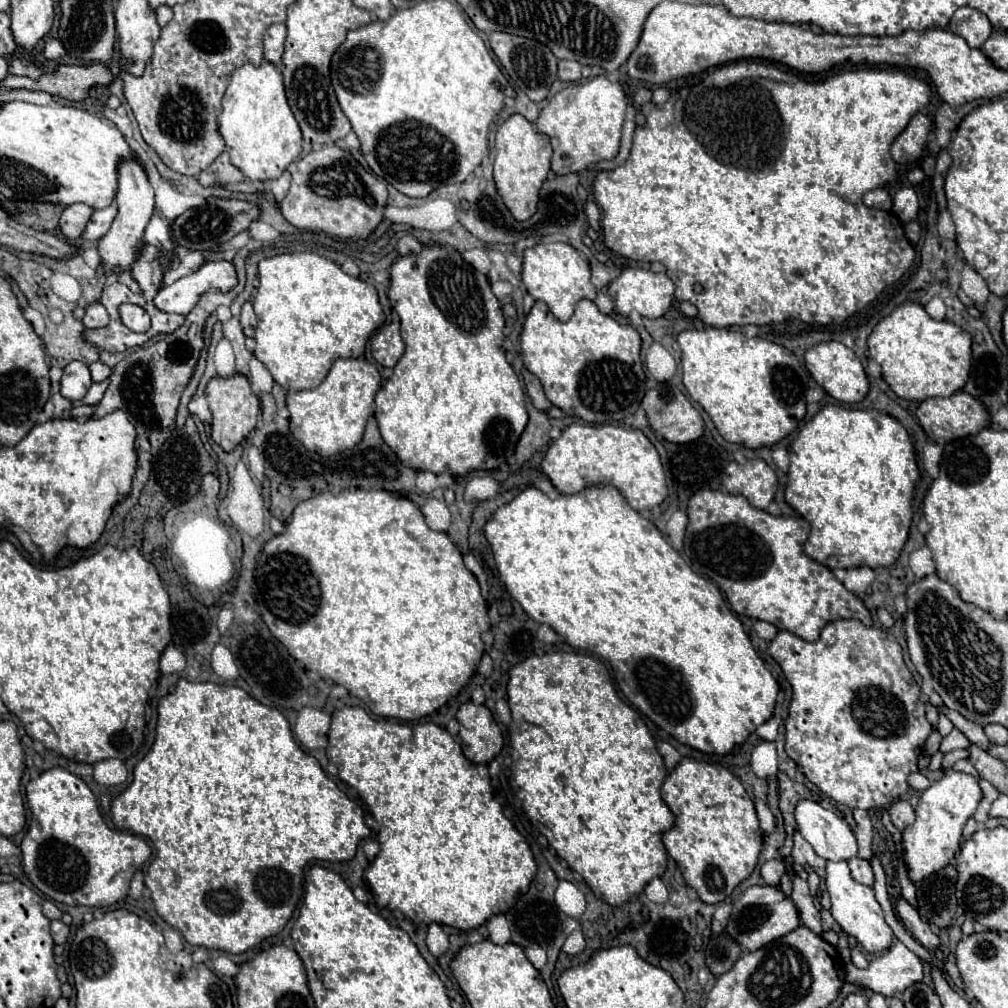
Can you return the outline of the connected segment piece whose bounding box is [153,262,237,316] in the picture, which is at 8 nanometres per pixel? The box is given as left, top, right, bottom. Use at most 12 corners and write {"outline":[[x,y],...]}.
{"outline":[[207,262],[153,298],[161,312],[189,314],[211,288],[237,284],[231,262]]}

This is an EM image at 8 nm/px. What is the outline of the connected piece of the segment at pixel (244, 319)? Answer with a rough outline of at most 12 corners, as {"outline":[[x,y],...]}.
{"outline":[[251,302],[243,306],[241,328],[247,338],[255,334],[257,316]]}

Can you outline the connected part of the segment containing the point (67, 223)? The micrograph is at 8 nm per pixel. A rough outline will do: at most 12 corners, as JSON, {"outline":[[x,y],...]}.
{"outline":[[71,204],[61,214],[61,232],[79,238],[95,210]]}

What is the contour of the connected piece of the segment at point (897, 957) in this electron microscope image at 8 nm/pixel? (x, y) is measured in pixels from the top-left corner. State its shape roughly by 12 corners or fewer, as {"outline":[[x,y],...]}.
{"outline":[[903,942],[847,980],[885,998],[923,980],[923,962]]}

